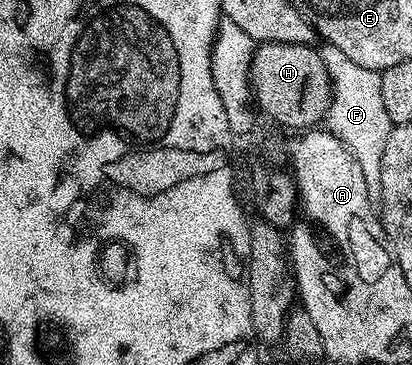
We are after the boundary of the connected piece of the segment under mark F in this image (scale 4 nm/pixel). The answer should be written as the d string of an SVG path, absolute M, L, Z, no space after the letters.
M325 45L320 48L320 52L323 65L327 65L327 73L333 78L327 130L344 143L355 161L359 161L359 169L363 169L363 177L367 181L367 197L373 204L380 204L383 149L387 149L387 137L391 137L395 126L387 113L380 74L363 69L363 65L355 65L355 61L351 61L343 49Z

